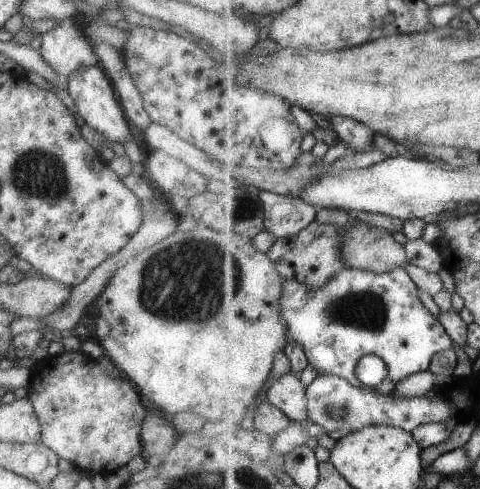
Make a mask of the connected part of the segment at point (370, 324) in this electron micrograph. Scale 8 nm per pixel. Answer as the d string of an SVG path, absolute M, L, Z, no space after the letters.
M359 268L345 269L323 290L311 289L297 280L286 279L284 284L286 292L282 298L282 310L289 324L289 341L301 344L307 350L310 365L321 374L341 376L361 387L364 383L358 374L359 362L366 355L375 354L388 363L390 378L394 383L399 383L410 375L430 370L433 356L437 353L457 348L444 323L423 303L419 284L405 268L384 274Z

